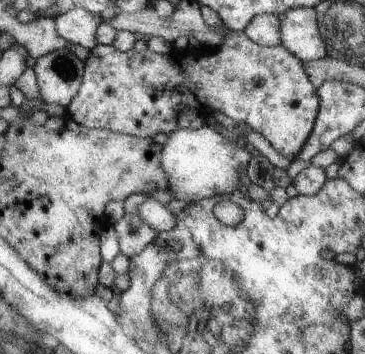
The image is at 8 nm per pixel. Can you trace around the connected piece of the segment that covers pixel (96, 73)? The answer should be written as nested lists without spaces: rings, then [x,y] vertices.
[[[228,30],[226,41],[212,50],[202,47],[170,54],[160,54],[149,49],[121,52],[112,44],[96,44],[84,61],[81,86],[67,106],[66,113],[76,123],[90,129],[112,130],[136,137],[153,137],[159,132],[175,132],[178,129],[177,114],[185,106],[199,111],[203,116],[213,112],[222,113],[249,124],[255,132],[267,138],[275,150],[293,159],[313,130],[320,109],[320,98],[305,72],[302,60],[293,56],[283,45],[266,47],[253,42],[244,32]]]

